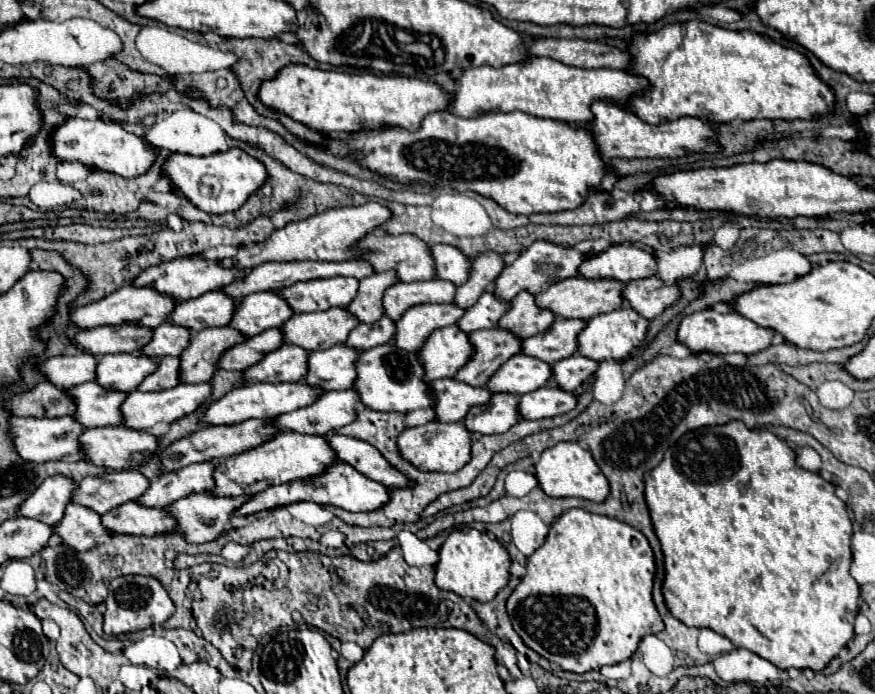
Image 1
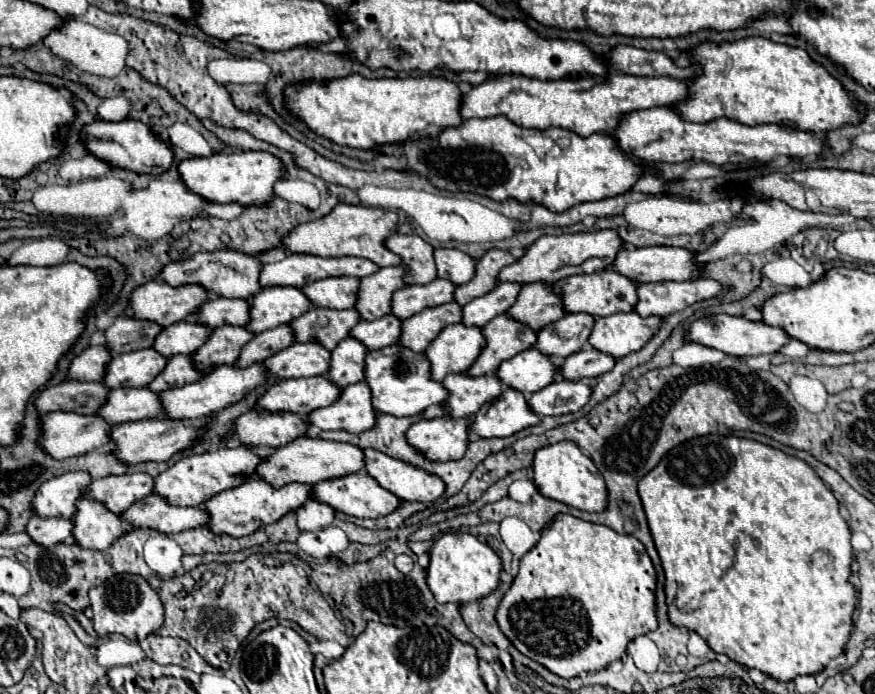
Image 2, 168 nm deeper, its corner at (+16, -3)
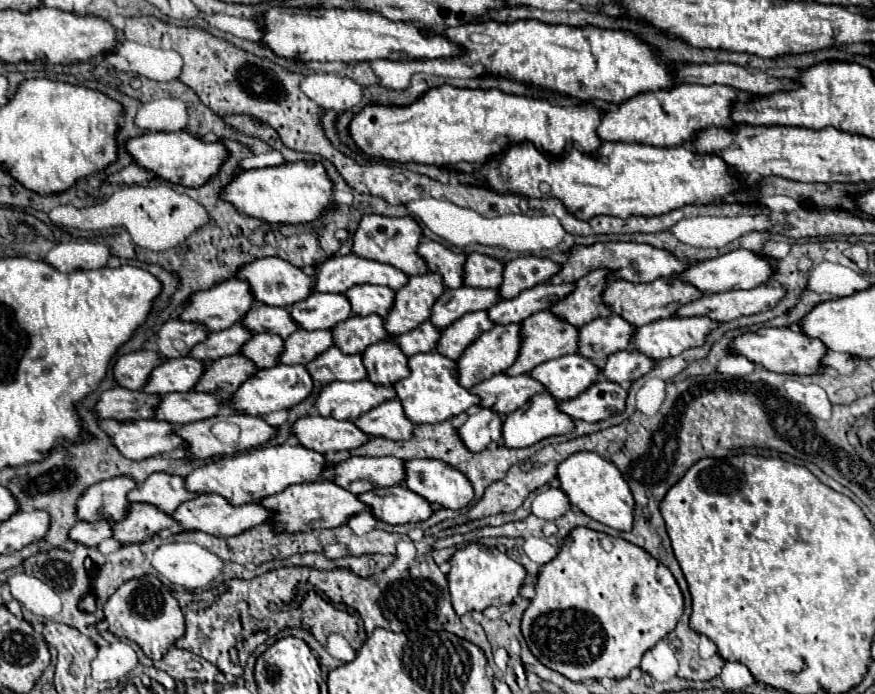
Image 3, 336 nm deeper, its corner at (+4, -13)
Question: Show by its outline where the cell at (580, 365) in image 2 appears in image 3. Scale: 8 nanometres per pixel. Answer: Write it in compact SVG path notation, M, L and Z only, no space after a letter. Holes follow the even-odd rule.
M618 351L608 357L608 363L602 367L602 375L614 383L636 381L650 373L656 367L658 359L648 359L640 351Z

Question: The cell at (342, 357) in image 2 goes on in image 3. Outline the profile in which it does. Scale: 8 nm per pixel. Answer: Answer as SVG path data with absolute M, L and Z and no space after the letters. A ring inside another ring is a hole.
M386 337L362 353L368 369L368 379L376 385L394 385L410 375L408 357L402 353L396 337Z

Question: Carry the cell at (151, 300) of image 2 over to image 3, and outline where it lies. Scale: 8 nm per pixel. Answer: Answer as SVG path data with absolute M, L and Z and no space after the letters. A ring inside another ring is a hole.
M228 279L208 291L200 291L192 297L192 303L188 303L184 307L184 313L180 315L182 321L198 321L202 325L208 327L208 331L220 331L220 329L228 329L230 325L238 323L244 319L244 315L252 309L252 305L256 303L254 295L252 295L252 289L250 289L250 283L248 281L242 281L242 279Z

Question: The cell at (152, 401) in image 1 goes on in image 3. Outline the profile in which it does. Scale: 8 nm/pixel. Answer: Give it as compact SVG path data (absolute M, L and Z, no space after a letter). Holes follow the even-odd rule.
M276 365L272 369L260 369L252 379L248 379L240 389L226 401L228 407L238 409L240 413L248 415L268 415L272 411L290 409L304 401L314 389L314 379L310 377L304 365Z

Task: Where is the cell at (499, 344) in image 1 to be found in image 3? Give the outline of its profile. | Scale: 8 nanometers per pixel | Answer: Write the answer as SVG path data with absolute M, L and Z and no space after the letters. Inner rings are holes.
M540 311L530 315L526 321L522 321L522 349L516 359L516 363L504 371L506 375L520 375L520 373L530 373L536 365L558 359L562 355L572 355L578 351L578 327L570 325L568 321L556 317L552 311Z

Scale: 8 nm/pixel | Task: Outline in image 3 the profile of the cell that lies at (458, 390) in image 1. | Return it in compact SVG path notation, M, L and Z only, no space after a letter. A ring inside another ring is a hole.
M496 373L490 379L474 385L470 391L482 399L482 407L506 415L516 411L516 407L522 407L532 395L544 393L544 385L532 379L528 373L514 377L506 373Z

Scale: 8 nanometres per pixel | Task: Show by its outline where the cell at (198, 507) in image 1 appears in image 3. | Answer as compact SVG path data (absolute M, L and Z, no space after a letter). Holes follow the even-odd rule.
M316 481L316 483L302 483L286 487L282 493L276 493L272 497L266 497L260 501L264 507L268 507L274 513L276 531L312 531L312 529L332 529L342 527L348 523L348 519L360 511L368 511L366 503L360 503L356 495L346 491L344 487L332 483L332 481Z

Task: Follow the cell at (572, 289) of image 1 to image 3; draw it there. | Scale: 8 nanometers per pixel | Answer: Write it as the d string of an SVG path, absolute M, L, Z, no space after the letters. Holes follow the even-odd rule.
M660 277L652 283L628 283L626 279L612 279L602 295L602 299L620 313L626 321L630 321L634 327L642 327L646 323L652 323L656 319L668 319L674 317L676 311L690 301L696 301L702 297L702 291L694 285L680 281L676 277Z

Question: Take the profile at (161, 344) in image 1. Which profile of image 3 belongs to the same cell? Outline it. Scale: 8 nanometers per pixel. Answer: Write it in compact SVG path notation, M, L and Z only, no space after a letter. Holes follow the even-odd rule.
M236 323L224 331L216 331L210 333L206 341L198 343L192 349L192 357L200 359L200 361L216 361L228 355L236 355L240 351L240 347L244 343L248 343L248 339L252 339L252 331L248 331L244 325Z

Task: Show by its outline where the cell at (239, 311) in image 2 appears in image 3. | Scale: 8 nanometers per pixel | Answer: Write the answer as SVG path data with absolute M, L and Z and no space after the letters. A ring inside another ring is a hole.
M256 303L246 313L246 317L242 319L242 325L248 327L250 331L254 331L254 333L268 331L268 333L276 333L284 339L288 335L292 335L296 329L300 329L286 307L270 307L270 305L264 305L264 303Z

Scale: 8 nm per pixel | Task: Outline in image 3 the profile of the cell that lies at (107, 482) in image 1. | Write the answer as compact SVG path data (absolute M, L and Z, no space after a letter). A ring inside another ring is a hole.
M156 473L150 475L140 487L128 493L128 499L132 503L142 501L160 507L166 513L176 511L184 501L196 497L198 493L192 493L186 489L184 477L180 475L168 475L168 473Z

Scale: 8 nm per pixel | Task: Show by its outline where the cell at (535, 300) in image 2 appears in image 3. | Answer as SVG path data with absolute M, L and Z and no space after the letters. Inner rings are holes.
M592 271L586 277L576 281L576 289L552 305L552 311L572 323L574 327L582 327L596 317L608 317L612 313L610 307L604 305L602 293L608 283L608 271Z

